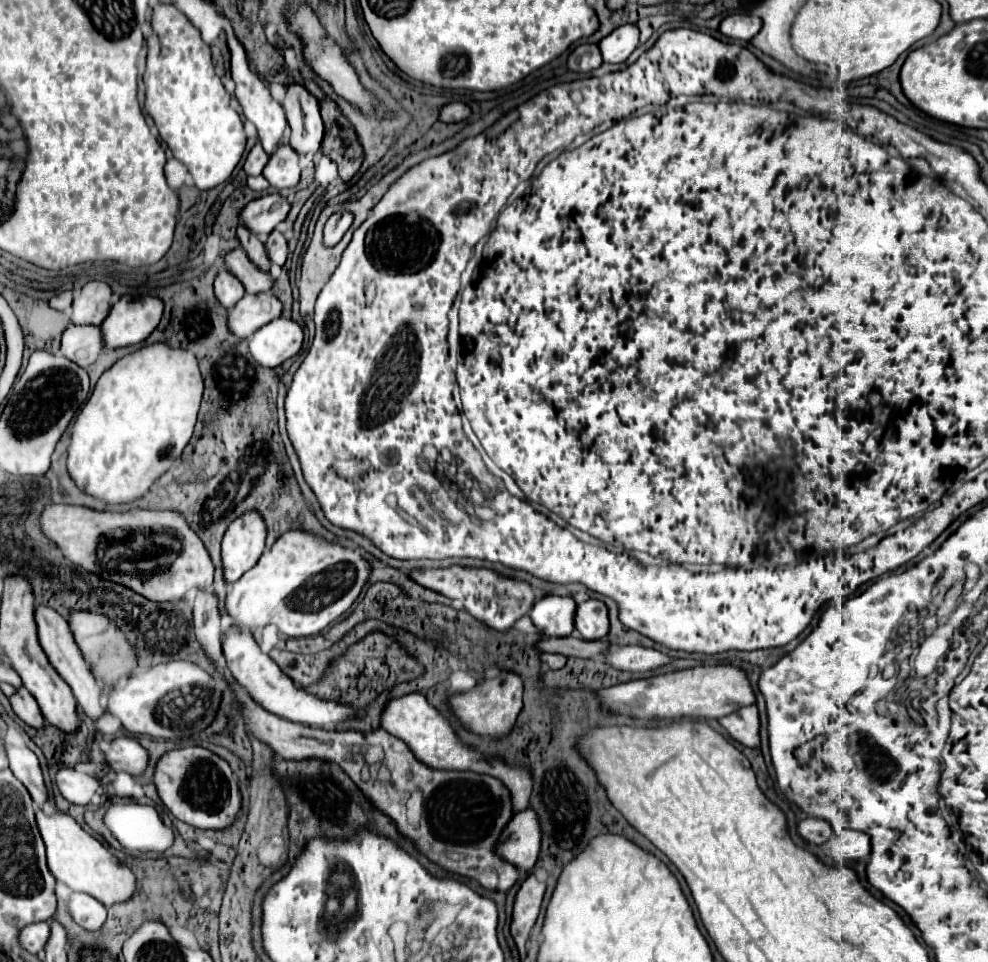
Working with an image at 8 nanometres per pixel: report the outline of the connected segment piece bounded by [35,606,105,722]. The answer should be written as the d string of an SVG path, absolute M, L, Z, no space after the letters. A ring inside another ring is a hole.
M39 606L39 608L35 608L35 622L37 622L37 632L39 632L39 644L43 646L43 650L45 650L47 658L49 658L49 662L51 662L53 668L59 672L59 676L71 686L71 690L73 690L73 694L75 694L79 706L83 708L83 712L85 712L93 722L97 722L97 720L105 714L105 710L103 710L101 704L99 704L101 688L99 688L95 676L91 674L89 664L85 662L85 658L83 658L83 654L81 654L77 642L73 642L75 638L73 638L73 632L69 630L67 620L61 618L55 610L51 610L51 608L47 608L47 606Z

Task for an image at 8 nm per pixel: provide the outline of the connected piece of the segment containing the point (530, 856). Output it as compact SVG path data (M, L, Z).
M531 808L517 812L505 828L505 834L501 834L501 846L497 848L503 858L521 866L521 872L531 870L541 852L541 824L537 812Z

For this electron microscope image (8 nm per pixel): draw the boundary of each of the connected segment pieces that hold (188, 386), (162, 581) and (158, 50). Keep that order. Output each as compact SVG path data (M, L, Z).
M163 342L145 346L145 348L141 348L141 350L133 352L133 354L127 354L117 364L113 364L107 372L103 372L103 376L95 384L95 390L93 390L91 398L87 400L87 404L81 408L79 416L75 418L75 424L71 428L71 444L67 448L67 470L69 470L71 480L85 494L89 494L93 498L99 498L101 502L111 504L111 506L129 504L129 502L135 502L135 500L143 498L151 490L151 486L173 466L173 462L181 456L183 448L187 446L187 442L189 442L189 438L193 434L195 420L197 420L199 402L201 402L201 372L199 372L199 366L197 366L197 360L193 358L193 354L189 354L187 350L169 350Z
M49 504L41 512L39 528L69 562L157 604L177 602L191 588L209 590L213 584L211 558L197 534L189 530L177 512L135 510L115 514L69 504Z
M159 4L153 8L151 26L153 26L153 36L147 40L147 68L143 74L147 86L145 108L151 114L161 140L165 140L173 156L187 166L189 174L195 180L195 186L199 190L211 190L223 184L231 176L231 172L235 170L235 166L239 164L245 152L247 138L243 132L243 122L239 114L231 108L229 104L231 96L221 84L221 78L215 74L209 46L203 42L201 32L187 20L187 16L179 12L175 6Z

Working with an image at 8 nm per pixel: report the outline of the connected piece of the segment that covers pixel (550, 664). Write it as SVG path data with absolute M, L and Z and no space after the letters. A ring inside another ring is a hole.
M541 654L539 656L541 658L541 664L545 664L547 668L551 668L551 670L559 670L559 668L563 668L565 666L565 662L567 662L567 658L565 656L557 656L557 654Z

